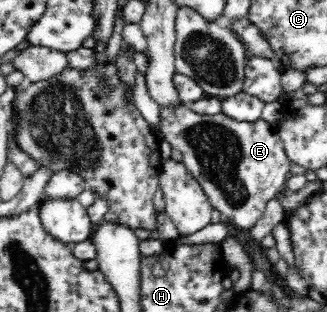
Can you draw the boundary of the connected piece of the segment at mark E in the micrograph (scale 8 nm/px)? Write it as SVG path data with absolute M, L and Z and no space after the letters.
M183 103L177 104L177 107L161 107L160 133L163 140L181 152L183 165L200 184L214 209L220 211L224 222L230 221L244 231L250 230L259 221L267 202L275 199L278 191L286 187L291 161L282 146L276 126L269 125L263 119L249 123L236 121L223 113L200 115Z

